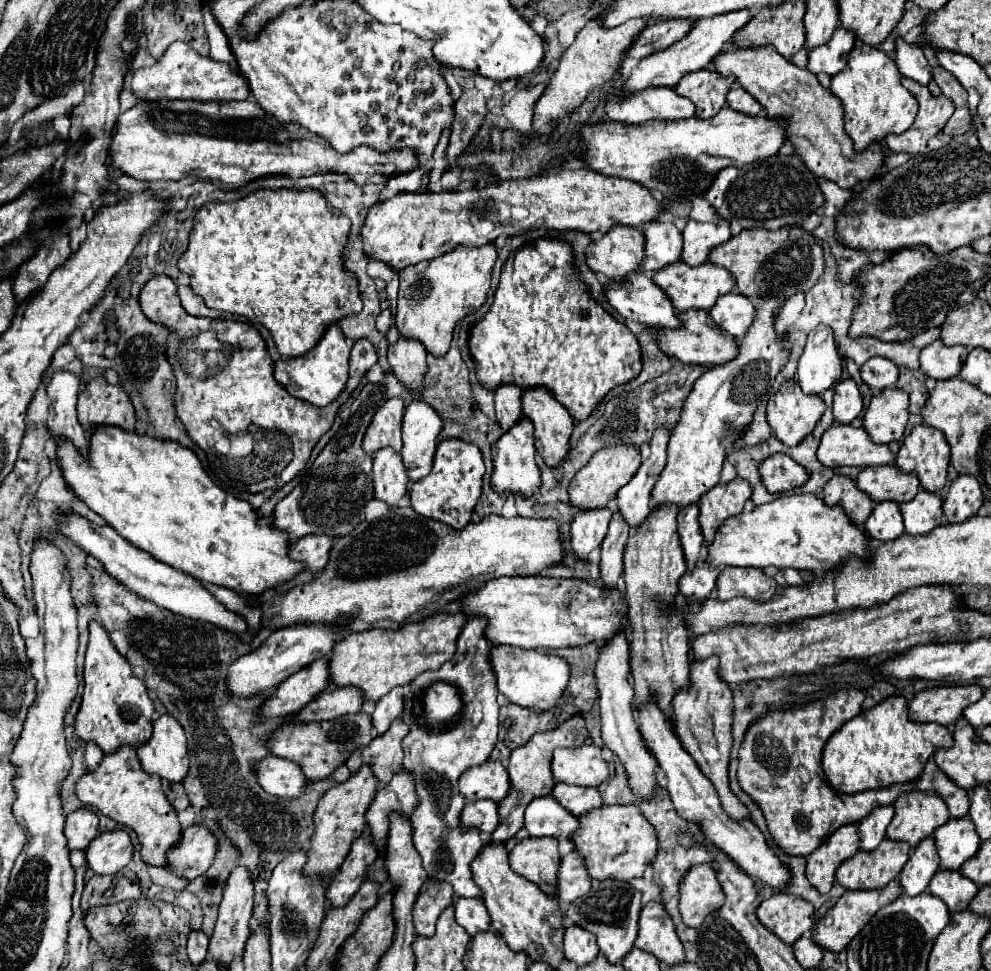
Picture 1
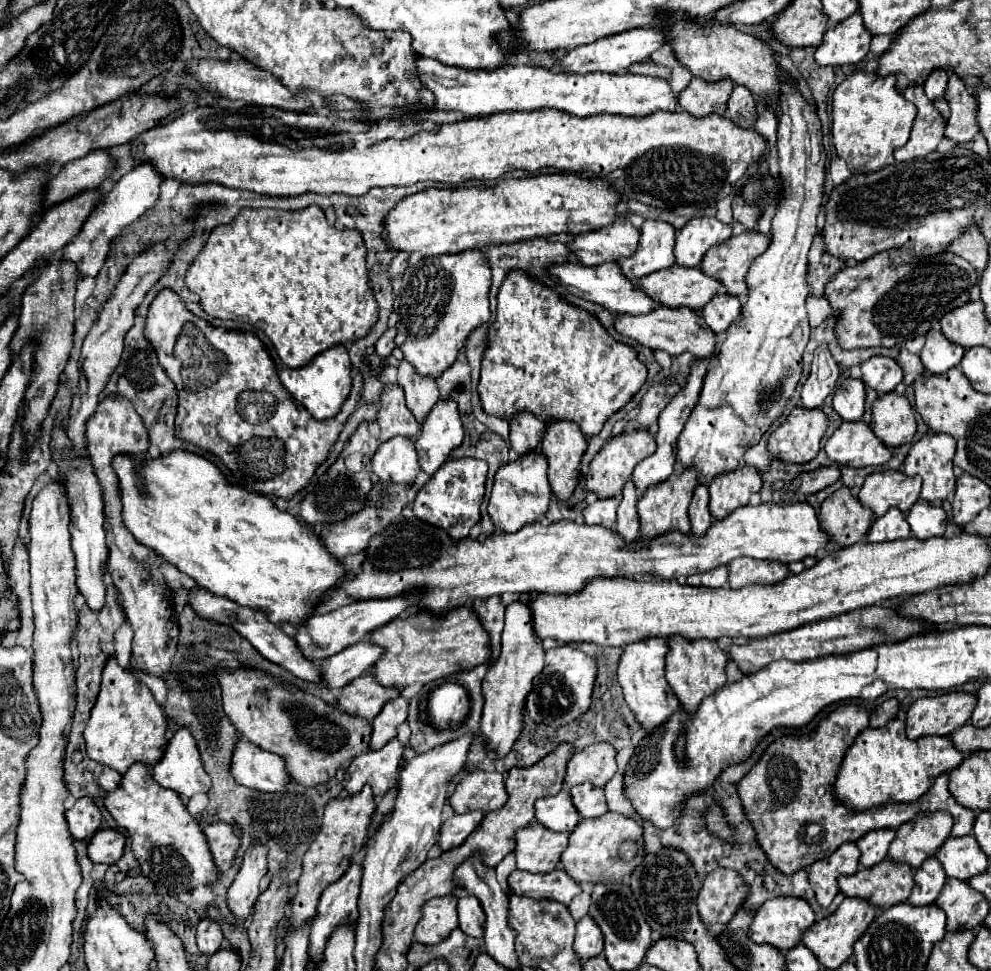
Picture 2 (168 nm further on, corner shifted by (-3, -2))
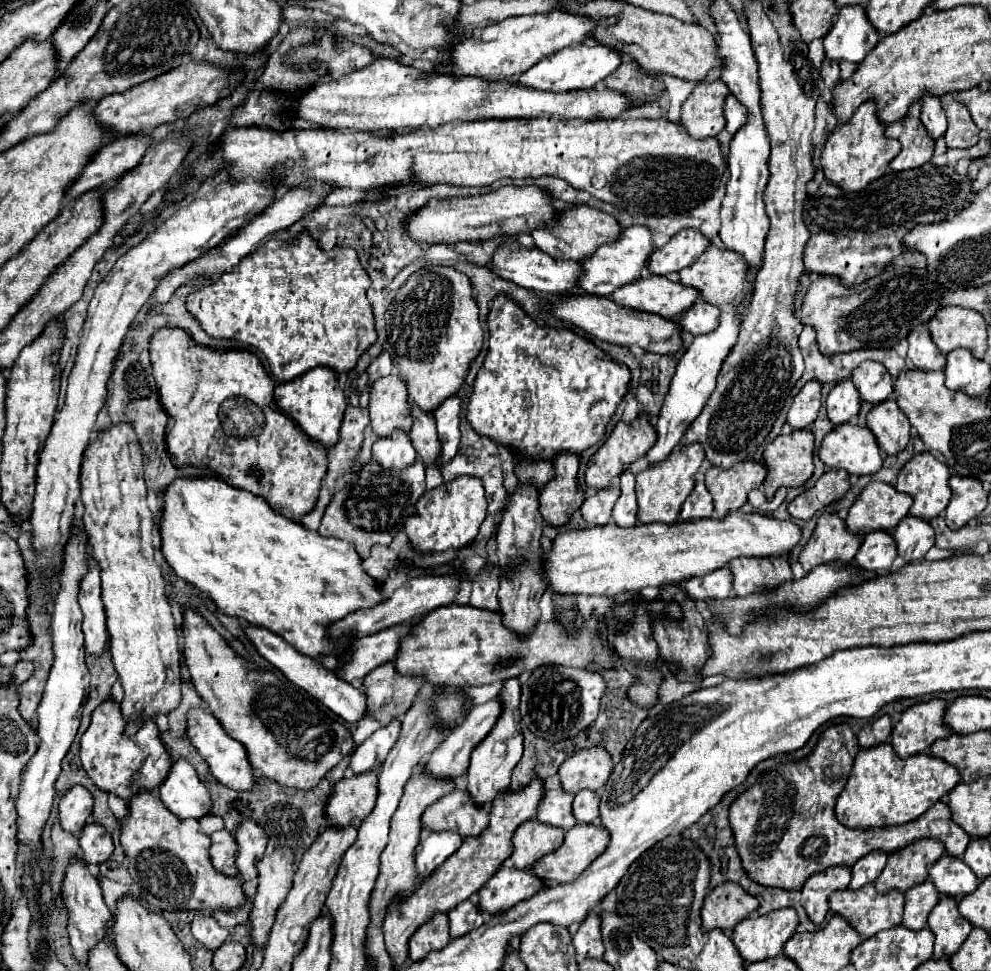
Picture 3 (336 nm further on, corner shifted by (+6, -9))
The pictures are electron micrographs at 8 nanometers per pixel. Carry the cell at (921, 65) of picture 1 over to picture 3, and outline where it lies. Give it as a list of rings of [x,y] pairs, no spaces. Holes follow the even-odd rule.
[[[924,96],[922,98],[922,124],[928,130],[928,136],[936,142],[946,132],[946,116],[940,106],[940,98]]]

